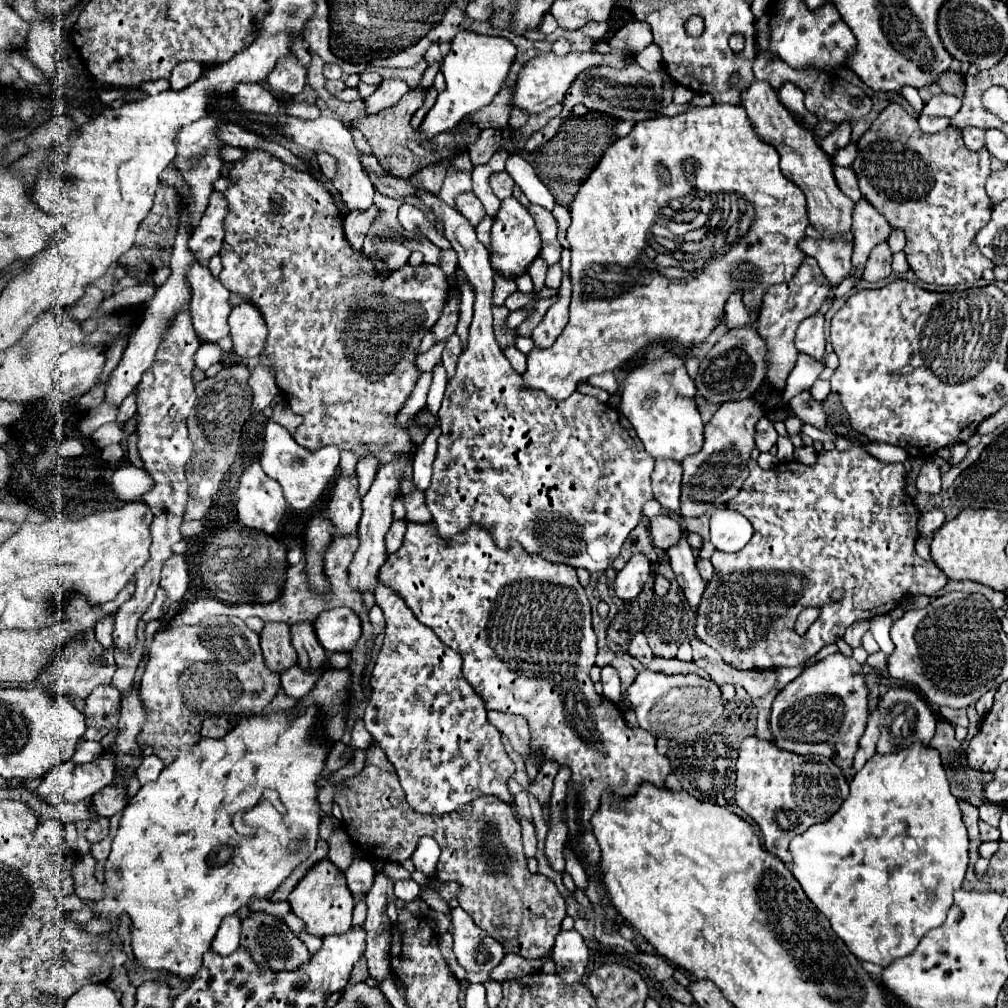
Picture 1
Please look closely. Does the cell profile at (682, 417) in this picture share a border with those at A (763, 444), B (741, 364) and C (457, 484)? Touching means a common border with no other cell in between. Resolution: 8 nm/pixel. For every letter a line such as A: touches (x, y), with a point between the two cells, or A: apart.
A: apart
B: touches (695, 387)
C: touches (636, 433)

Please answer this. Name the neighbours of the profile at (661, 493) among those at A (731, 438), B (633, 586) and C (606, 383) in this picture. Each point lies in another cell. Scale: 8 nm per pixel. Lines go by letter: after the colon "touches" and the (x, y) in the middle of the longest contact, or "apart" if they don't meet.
A: touches (680, 489)
B: apart
C: apart

